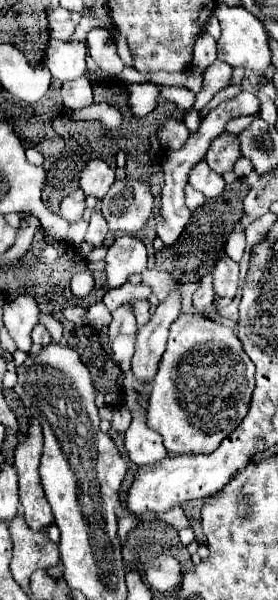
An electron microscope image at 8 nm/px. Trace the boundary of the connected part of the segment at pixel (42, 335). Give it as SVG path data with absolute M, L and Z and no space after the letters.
M35 325L35 327L33 327L31 339L33 339L33 343L37 343L37 345L49 345L49 343L53 343L49 331L47 331L43 325Z

